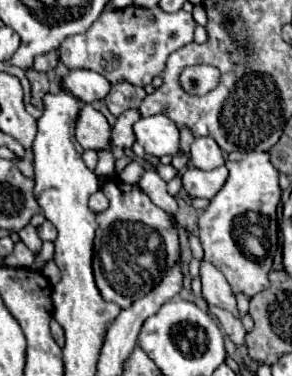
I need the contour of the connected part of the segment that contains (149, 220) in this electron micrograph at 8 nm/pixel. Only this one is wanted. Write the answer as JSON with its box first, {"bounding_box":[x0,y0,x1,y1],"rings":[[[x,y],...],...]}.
{"bounding_box":[93,155,181,309],"rings":[[[117,155],[115,177],[101,183],[101,191],[109,199],[109,209],[97,215],[97,235],[95,235],[95,255],[99,267],[93,267],[95,283],[105,301],[117,303],[127,309],[133,301],[147,295],[155,285],[159,285],[165,271],[179,259],[181,247],[177,237],[177,227],[173,215],[157,207],[143,189],[135,183],[129,185],[119,179],[119,173],[133,159],[127,155]]]}

